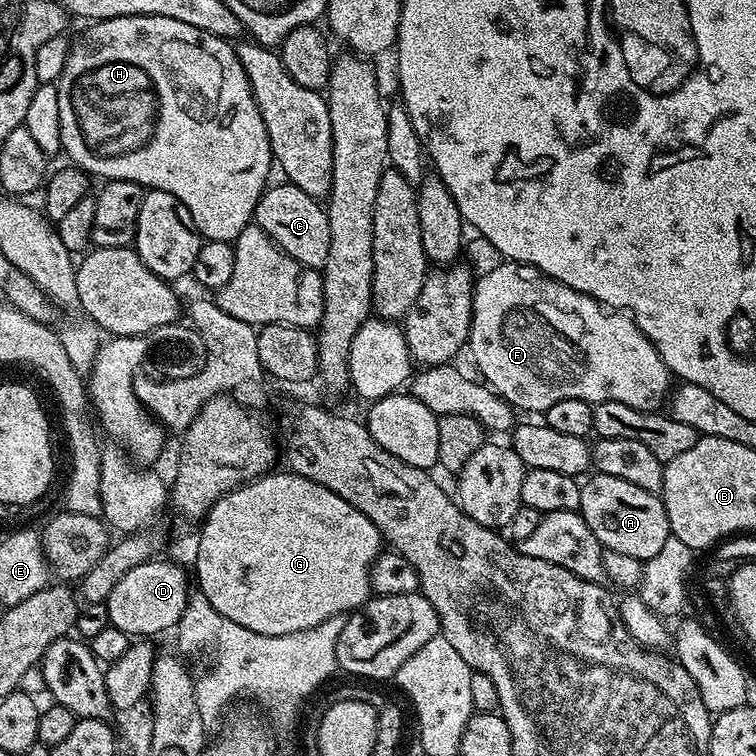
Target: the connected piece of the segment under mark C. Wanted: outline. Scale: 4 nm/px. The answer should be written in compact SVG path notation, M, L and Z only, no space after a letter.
M279 183L264 189L254 222L283 252L290 254L290 258L308 268L323 269L330 250L330 222L325 205L317 197L306 194L306 190L298 190L298 186Z

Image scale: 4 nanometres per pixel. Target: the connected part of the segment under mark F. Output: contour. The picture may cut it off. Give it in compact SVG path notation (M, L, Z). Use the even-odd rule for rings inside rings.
M506 262L475 281L468 344L483 383L521 413L542 414L554 402L562 402L562 398L582 398L593 406L613 400L634 406L634 410L655 412L665 407L674 384L666 362L662 362L650 338L642 334L627 312L607 308L593 296L574 290L529 264Z

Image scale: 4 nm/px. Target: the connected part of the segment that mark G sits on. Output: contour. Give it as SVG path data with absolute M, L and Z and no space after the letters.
M273 470L267 476L259 476L256 480L251 480L248 484L243 484L241 488L235 488L233 492L227 494L214 505L203 521L204 529L198 532L200 541L198 542L198 558L194 565L194 580L198 583L198 590L230 622L238 622L238 626L246 626L246 630L254 630L254 634L266 634L267 636L277 636L278 634L294 634L302 630L310 630L322 622L326 622L335 616L351 614L364 607L373 595L372 590L372 565L380 557L382 551L382 537L378 526L362 514L346 498L338 498L334 490L326 490L318 482L310 478L302 478L297 472L291 470Z

